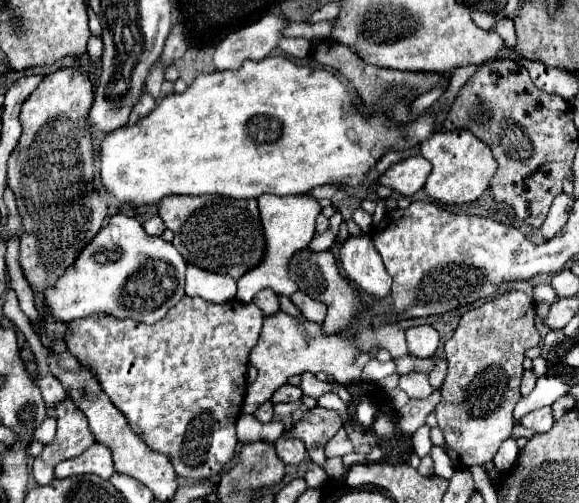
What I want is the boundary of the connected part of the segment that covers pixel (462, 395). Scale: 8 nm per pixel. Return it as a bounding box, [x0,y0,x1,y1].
[434,290,542,468]

